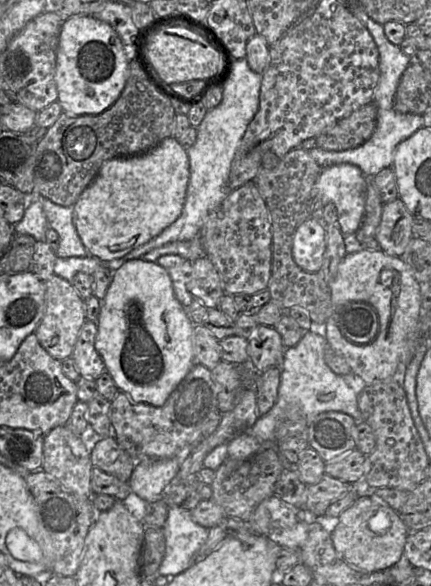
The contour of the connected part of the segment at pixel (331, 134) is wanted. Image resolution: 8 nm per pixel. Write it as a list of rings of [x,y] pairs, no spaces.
[[[371,102],[327,127],[314,140],[315,146],[327,151],[345,151],[366,142],[377,124],[377,107]]]

